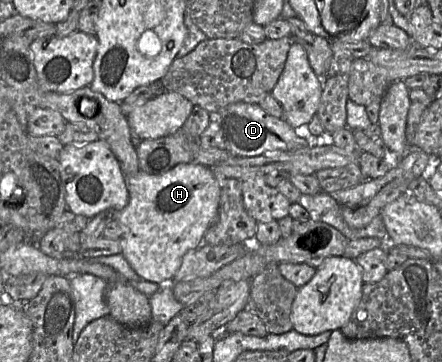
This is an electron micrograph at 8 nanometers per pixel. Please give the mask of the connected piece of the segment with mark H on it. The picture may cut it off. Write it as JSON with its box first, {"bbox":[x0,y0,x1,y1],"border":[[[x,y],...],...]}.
{"bbox":[118,163,220,283],"border":[[[198,163],[179,164],[158,175],[139,170],[134,175],[125,176],[129,191],[129,202],[118,213],[123,234],[119,239],[121,254],[132,269],[143,279],[153,283],[172,280],[180,268],[184,255],[198,248],[206,232],[215,224],[220,205],[220,182],[210,167]]]}

